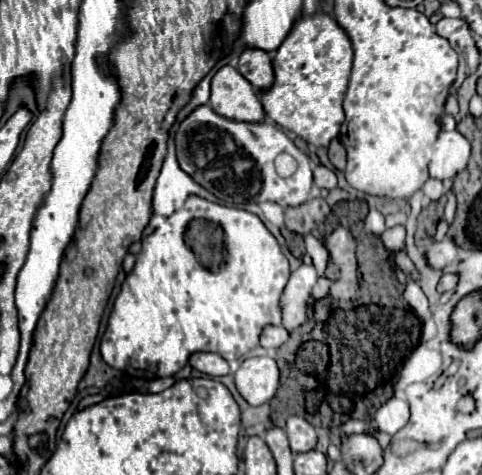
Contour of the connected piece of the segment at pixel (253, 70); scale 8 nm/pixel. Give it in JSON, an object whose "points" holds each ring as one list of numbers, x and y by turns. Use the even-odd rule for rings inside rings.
{"points":[[248,49,240,55,238,61,238,73,252,83,252,87,262,93,268,91,274,83,274,71,272,71,272,61,270,55,258,49]]}

